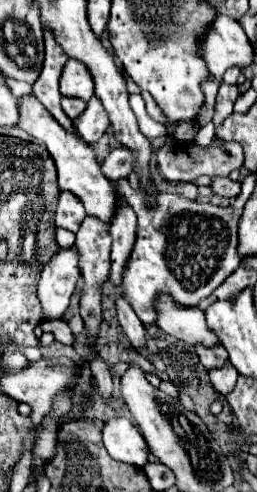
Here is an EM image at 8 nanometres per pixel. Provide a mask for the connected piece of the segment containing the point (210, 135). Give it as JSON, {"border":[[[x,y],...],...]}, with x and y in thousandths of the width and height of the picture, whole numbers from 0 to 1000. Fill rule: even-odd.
{"border":[[[813,248],[778,260],[755,291],[786,295],[786,299],[809,297],[825,283],[837,278],[837,256],[829,248]]]}

